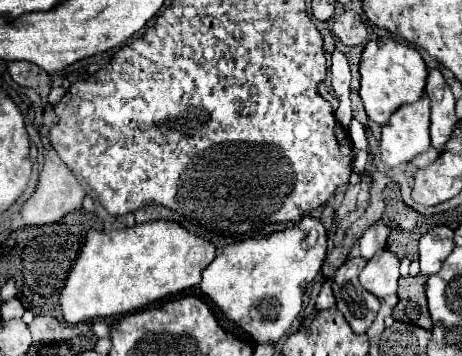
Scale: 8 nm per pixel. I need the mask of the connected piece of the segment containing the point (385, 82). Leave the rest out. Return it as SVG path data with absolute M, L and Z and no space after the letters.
M393 38L369 40L361 54L359 74L361 74L359 96L363 98L367 116L377 124L385 124L385 120L389 120L389 116L399 106L411 104L423 96L427 66L425 66L421 54L411 46L399 44Z

